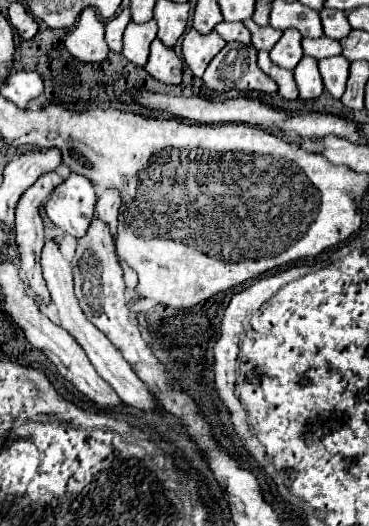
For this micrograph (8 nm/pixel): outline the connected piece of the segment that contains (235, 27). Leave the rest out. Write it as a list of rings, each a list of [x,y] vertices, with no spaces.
[[[221,22],[215,26],[215,32],[219,36],[223,36],[223,40],[231,42],[243,42],[243,44],[251,44],[251,32],[243,26],[243,22]]]

